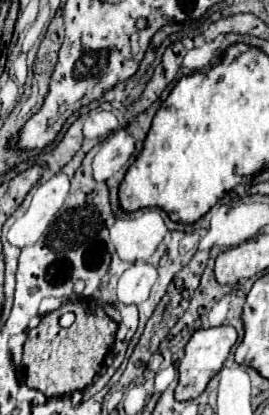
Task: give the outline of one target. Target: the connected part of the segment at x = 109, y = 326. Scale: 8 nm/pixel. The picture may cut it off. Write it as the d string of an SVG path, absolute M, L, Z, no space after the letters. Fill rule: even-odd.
M89 300L67 302L57 310L45 314L41 324L27 332L23 346L23 366L25 366L25 384L29 388L41 390L45 396L65 396L75 390L87 388L97 376L105 354L115 342L117 322L111 320L105 310ZM65 312L75 312L75 322L69 328L59 326L59 318Z

